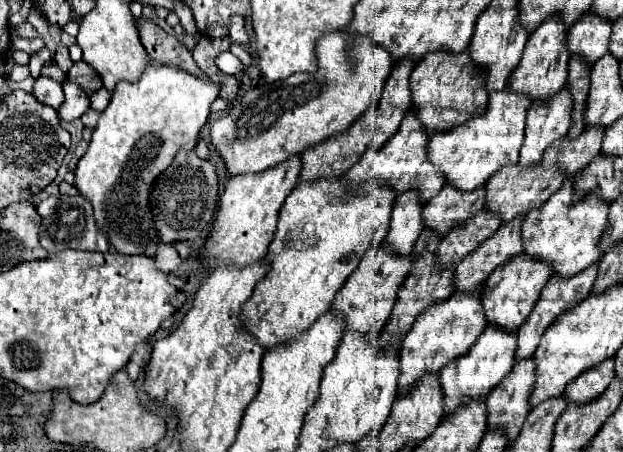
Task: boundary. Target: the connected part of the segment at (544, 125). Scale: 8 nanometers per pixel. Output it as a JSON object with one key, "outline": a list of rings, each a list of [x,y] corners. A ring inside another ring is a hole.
{"outline":[[[567,87],[547,107],[529,107],[527,111],[527,121],[525,121],[525,141],[521,145],[521,155],[519,155],[519,165],[535,165],[541,161],[543,151],[553,145],[557,139],[565,137],[569,131],[571,123],[571,97],[567,95]]]}

